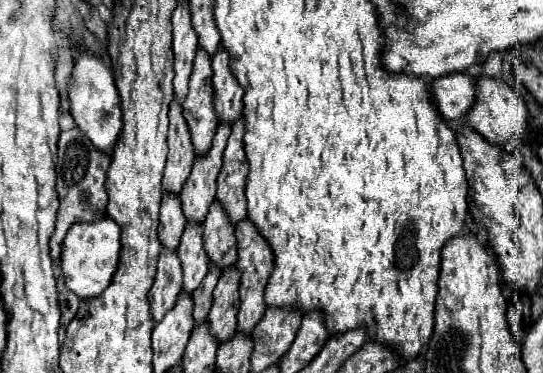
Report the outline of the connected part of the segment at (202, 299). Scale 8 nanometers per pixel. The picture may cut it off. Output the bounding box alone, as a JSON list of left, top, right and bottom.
[191,266,221,326]

